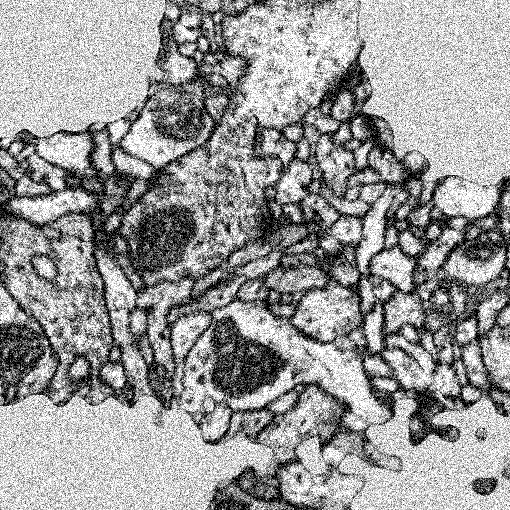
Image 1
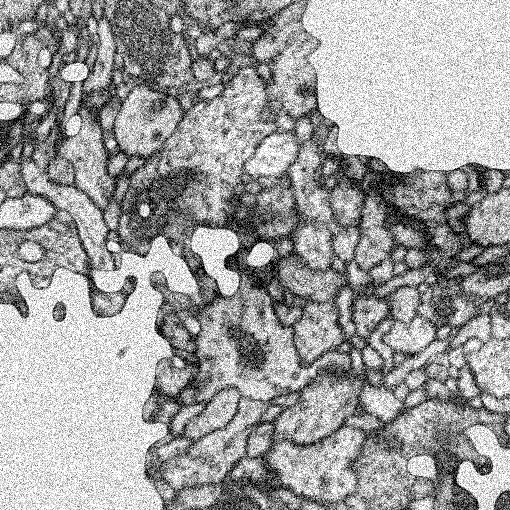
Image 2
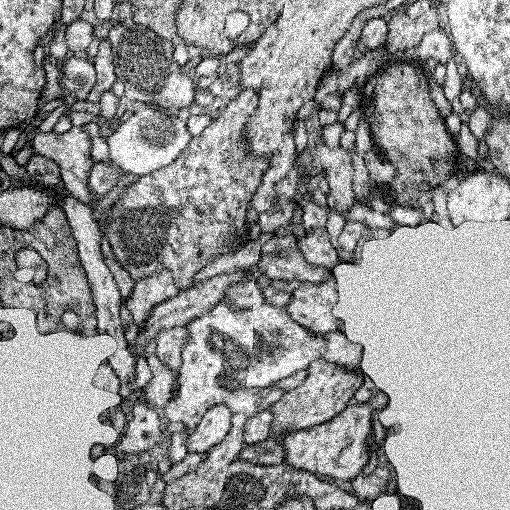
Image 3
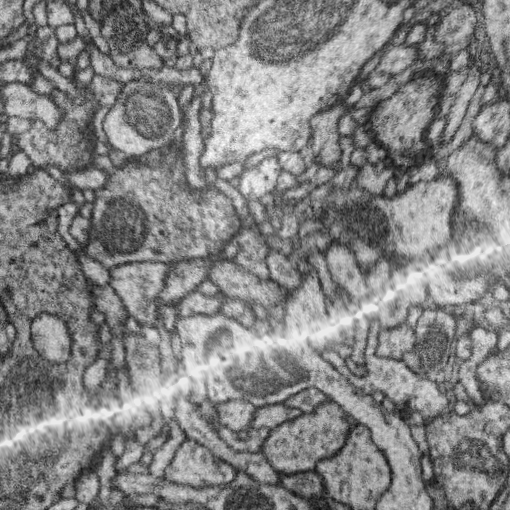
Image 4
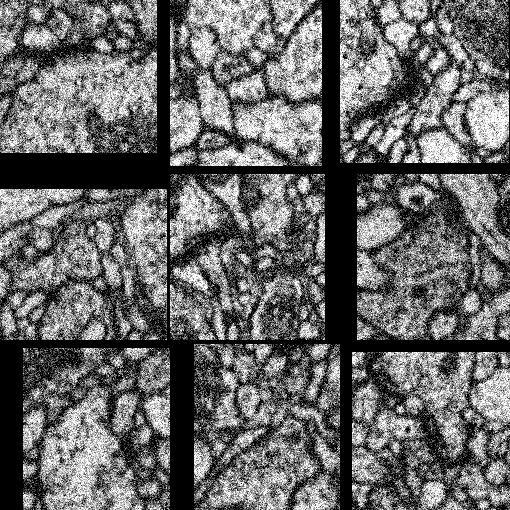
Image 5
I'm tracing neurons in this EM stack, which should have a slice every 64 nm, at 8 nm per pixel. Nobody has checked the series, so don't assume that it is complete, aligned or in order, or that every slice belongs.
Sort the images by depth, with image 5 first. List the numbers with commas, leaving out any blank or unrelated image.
5, 2, 3, 1, 4

